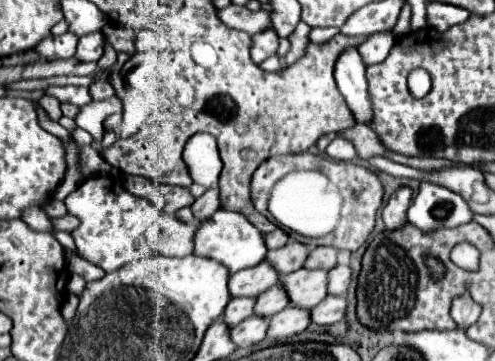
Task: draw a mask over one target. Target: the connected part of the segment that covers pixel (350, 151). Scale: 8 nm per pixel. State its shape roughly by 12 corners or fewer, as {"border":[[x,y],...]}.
{"border":[[346,138],[328,144],[326,154],[334,160],[354,160],[356,148]]}

